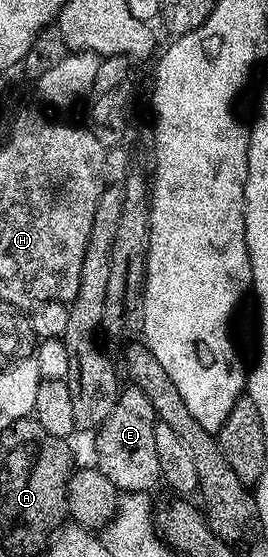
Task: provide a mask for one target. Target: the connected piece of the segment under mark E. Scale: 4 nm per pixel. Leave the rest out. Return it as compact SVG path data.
M127 385L120 390L113 405L113 413L97 428L99 435L100 473L123 493L147 493L150 487L160 486L163 474L161 461L157 461L157 445L153 442L153 433L157 416L149 397L140 387Z

